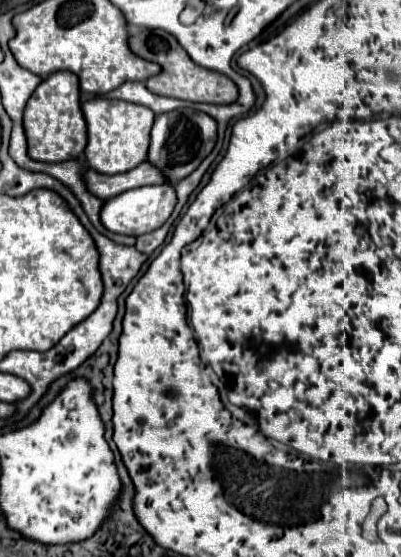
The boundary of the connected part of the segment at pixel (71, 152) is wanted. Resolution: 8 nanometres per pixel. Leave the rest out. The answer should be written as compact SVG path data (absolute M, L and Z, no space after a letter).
M56 71L42 79L24 111L24 131L28 137L28 153L36 161L58 163L82 157L86 149L86 119L80 107L80 83L72 71Z

